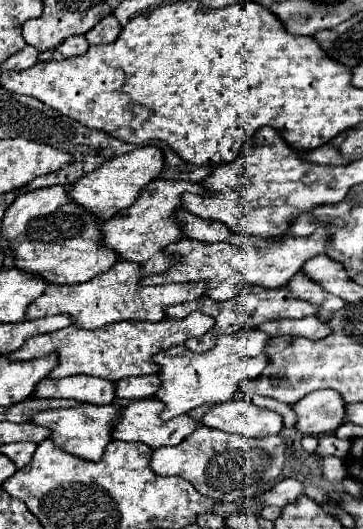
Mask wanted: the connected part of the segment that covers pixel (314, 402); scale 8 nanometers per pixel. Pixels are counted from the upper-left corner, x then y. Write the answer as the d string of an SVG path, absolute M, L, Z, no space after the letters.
M333 389L309 393L293 405L297 413L295 429L303 435L329 435L345 419L345 401Z

